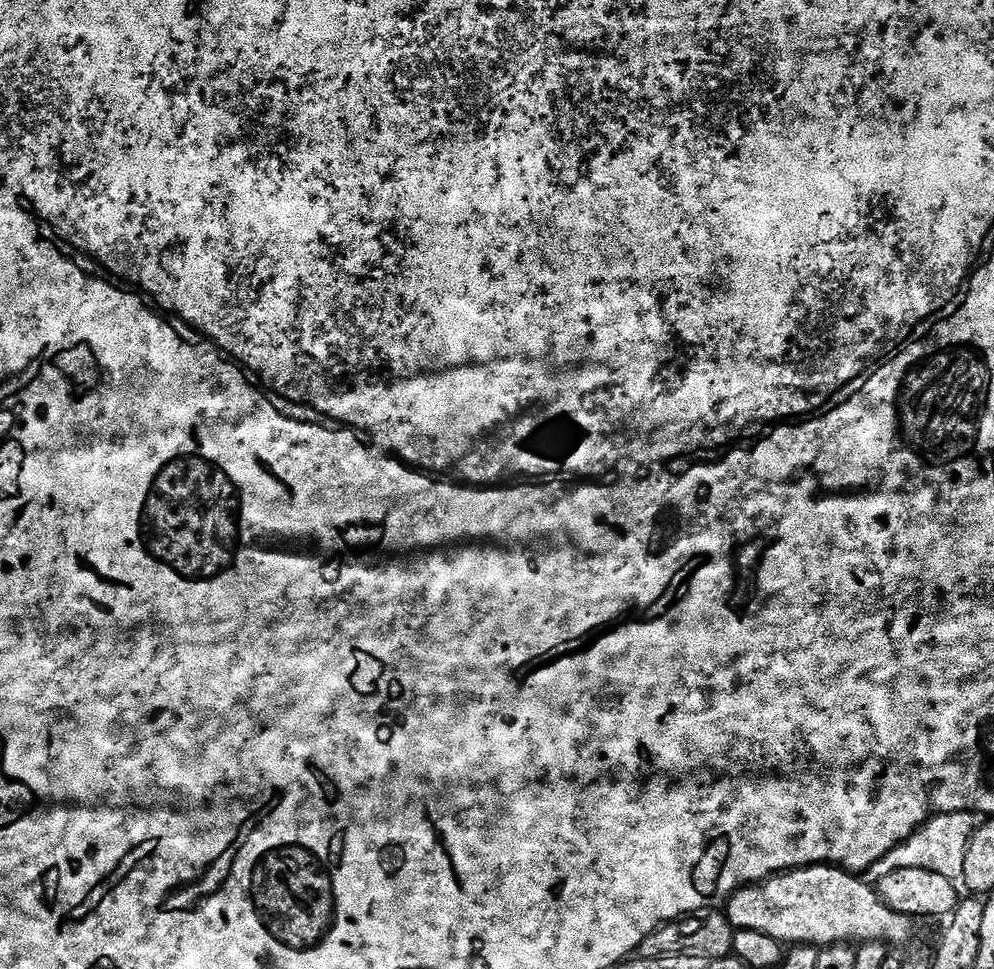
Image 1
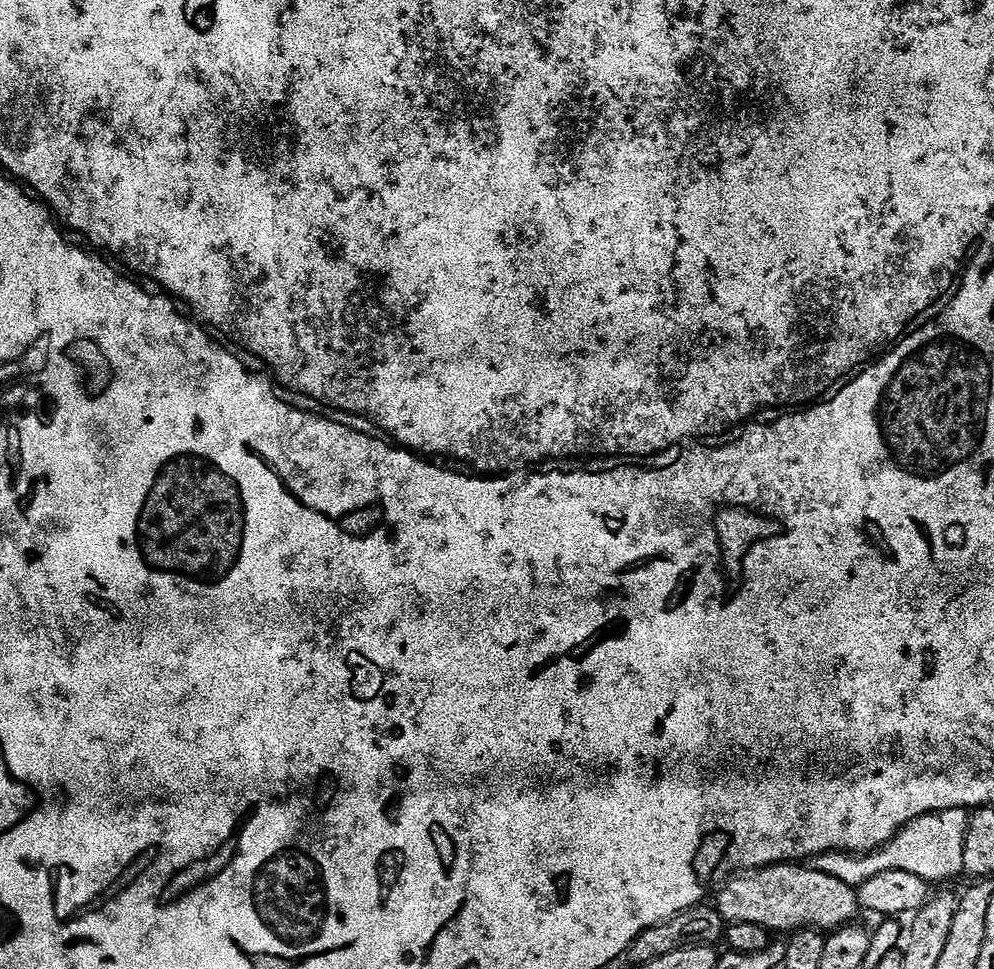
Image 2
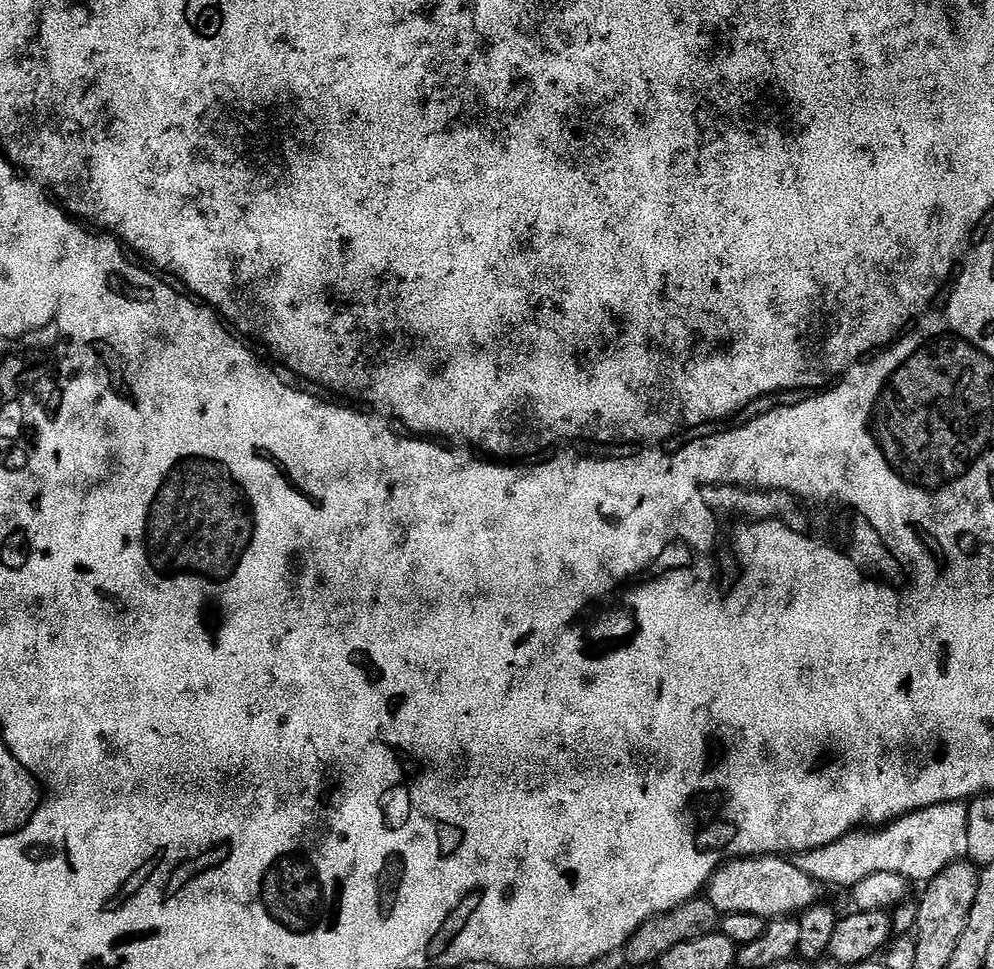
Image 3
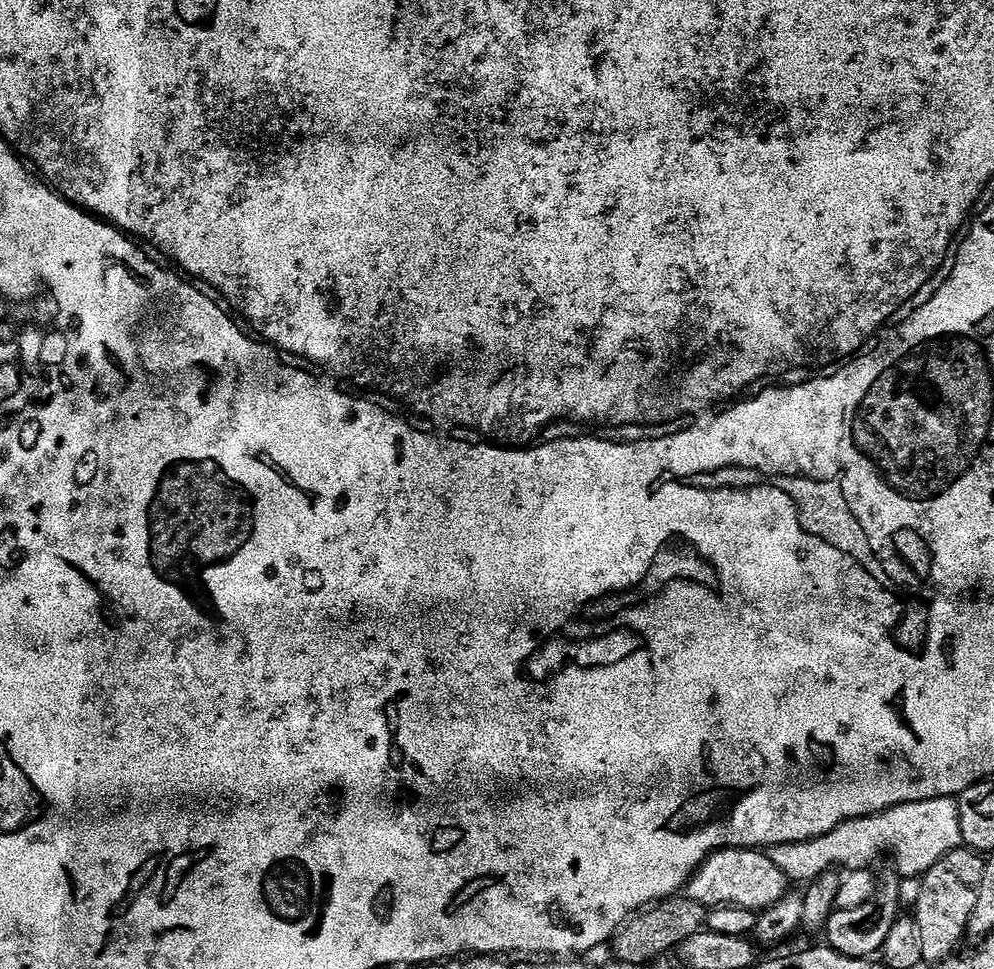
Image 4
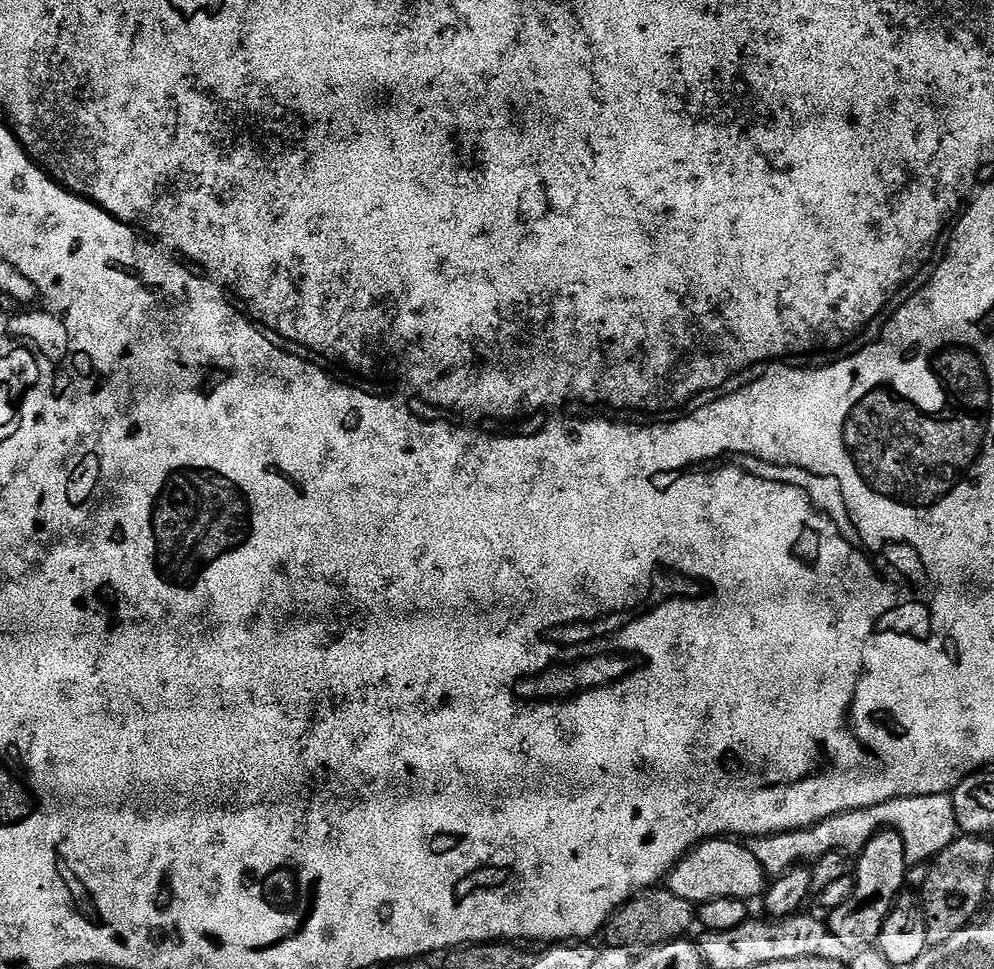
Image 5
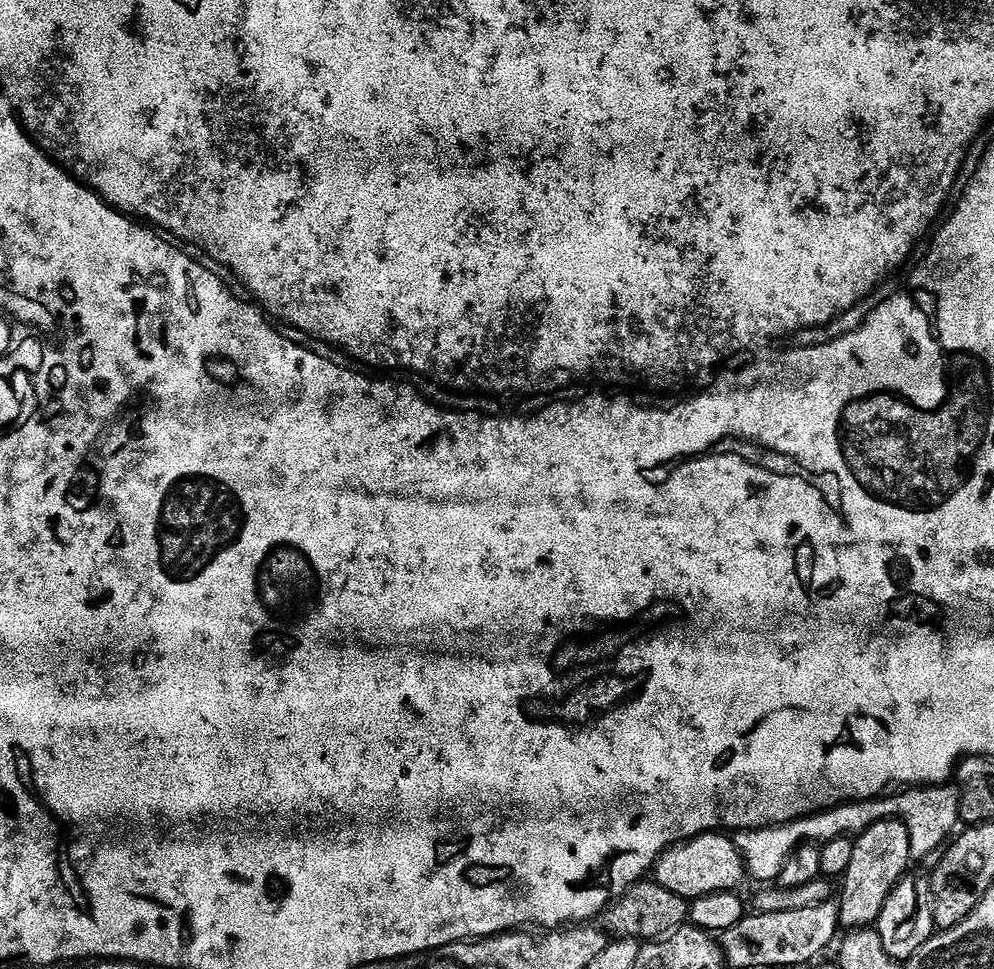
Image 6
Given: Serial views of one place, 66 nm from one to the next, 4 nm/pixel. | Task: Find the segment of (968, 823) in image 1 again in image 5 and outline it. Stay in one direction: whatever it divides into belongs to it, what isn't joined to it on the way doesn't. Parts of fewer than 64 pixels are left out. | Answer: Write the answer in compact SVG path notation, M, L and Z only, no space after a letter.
M951 795L898 798L885 804L879 804L878 806L870 806L869 808L854 810L853 812L843 812L834 818L823 820L821 824L816 824L813 828L804 828L800 832L773 832L771 836L762 836L753 839L750 847L752 853L764 865L767 875L775 878L784 875L784 873L794 867L811 865L813 862L821 860L822 857L831 852L858 854L868 845L872 838L877 836L879 832L885 830L891 830L900 835L904 843L904 849L908 855L909 865L928 864L935 860L942 850L946 850L952 844L953 840L957 839L956 814L952 805Z

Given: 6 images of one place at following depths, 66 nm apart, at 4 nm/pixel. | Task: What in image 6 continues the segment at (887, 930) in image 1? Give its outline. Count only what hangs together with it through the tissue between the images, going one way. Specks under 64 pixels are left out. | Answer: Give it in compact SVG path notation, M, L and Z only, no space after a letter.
M719 831L704 832L693 840L682 840L667 848L656 859L654 880L670 890L670 894L678 894L683 900L691 902L706 894L736 892L739 884L746 880L746 869L731 835Z

